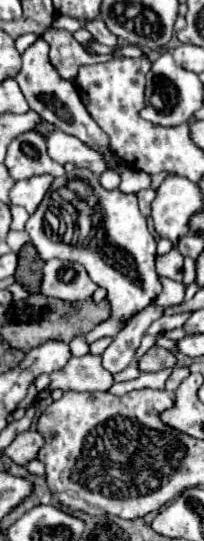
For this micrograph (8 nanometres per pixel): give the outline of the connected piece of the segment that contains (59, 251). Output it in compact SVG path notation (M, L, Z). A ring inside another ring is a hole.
M76 168L76 178L84 178L92 190L96 190L96 198L100 198L100 208L104 210L104 238L100 238L98 244L76 244L70 236L66 236L64 228L58 228L54 232L46 222L46 210L52 204L52 192L58 188L50 188L42 204L36 208L34 214L30 214L26 222L26 232L30 234L30 242L38 250L38 256L42 260L60 258L68 262L80 262L90 278L108 290L108 302L112 304L112 316L98 324L92 332L88 332L84 338L88 344L104 338L104 336L116 336L124 320L128 320L132 314L144 310L150 304L150 296L158 296L162 292L162 284L158 282L158 274L154 268L156 262L156 242L154 236L148 232L146 218L138 210L138 198L136 194L122 194L120 190L104 190L96 176L86 168Z

